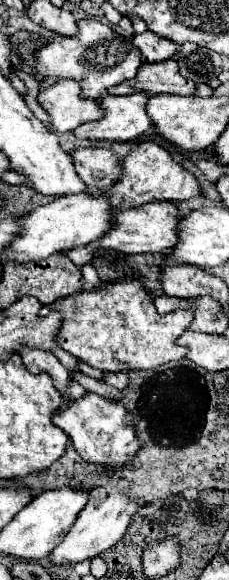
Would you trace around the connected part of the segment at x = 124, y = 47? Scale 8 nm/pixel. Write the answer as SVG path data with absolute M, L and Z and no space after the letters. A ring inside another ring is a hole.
M80 20L76 36L56 36L46 46L34 52L36 76L40 80L76 80L80 84L80 98L98 100L110 86L116 86L124 80L136 76L140 68L140 52L128 38L120 36L108 24L100 20Z

